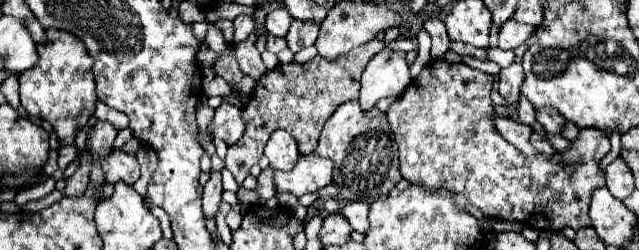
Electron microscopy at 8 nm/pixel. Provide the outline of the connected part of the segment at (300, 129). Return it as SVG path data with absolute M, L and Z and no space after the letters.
M371 40L355 50L351 54L337 58L335 62L327 62L321 58L313 58L307 64L281 64L275 70L269 70L255 86L255 90L249 96L249 102L241 110L241 118L245 120L245 132L241 140L227 150L225 156L225 168L235 176L235 182L239 184L237 188L237 202L241 206L251 206L257 204L257 194L253 190L243 188L243 180L249 176L249 170L259 158L263 156L263 148L267 138L271 136L273 130L283 128L287 130L299 146L299 152L313 154L317 148L317 138L321 134L323 124L327 118L335 112L337 106L349 100L359 98L359 78L367 66L367 62L383 50L385 44L381 40Z

